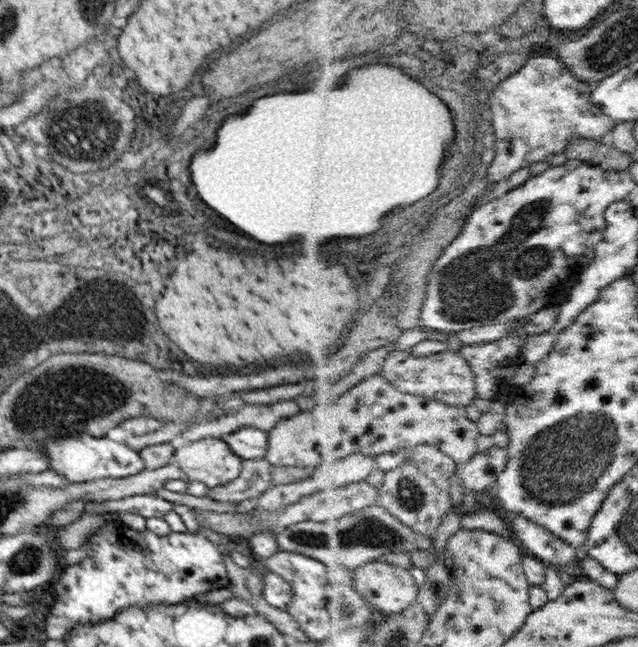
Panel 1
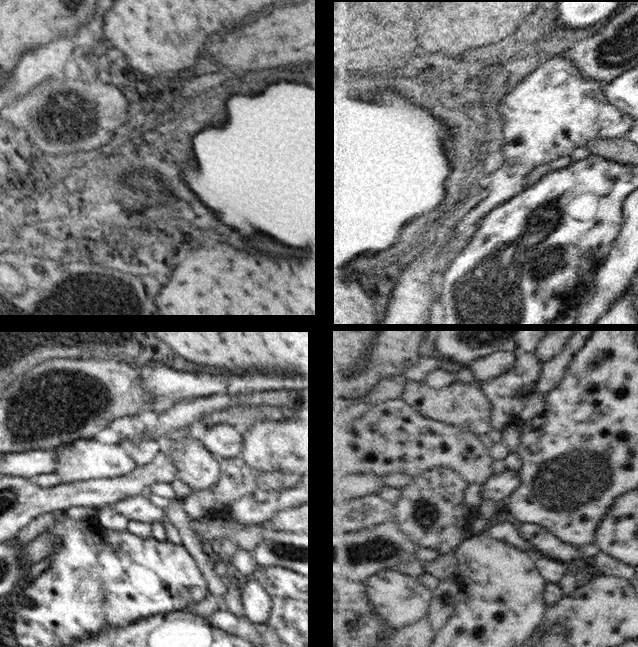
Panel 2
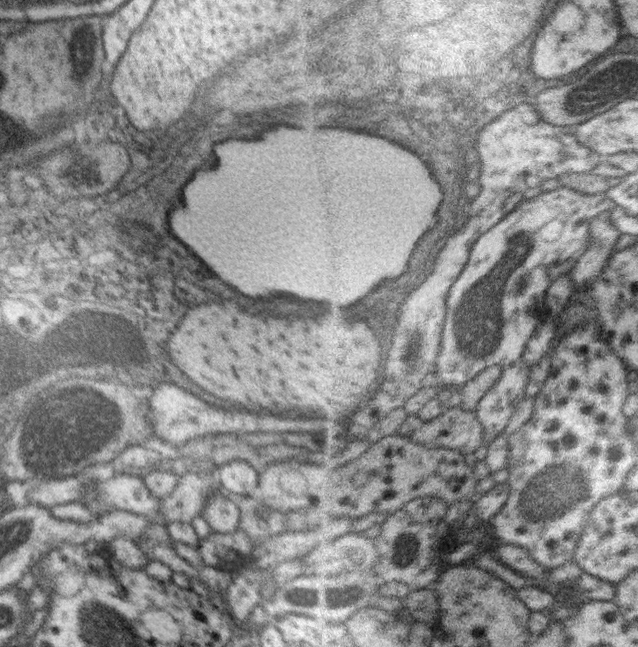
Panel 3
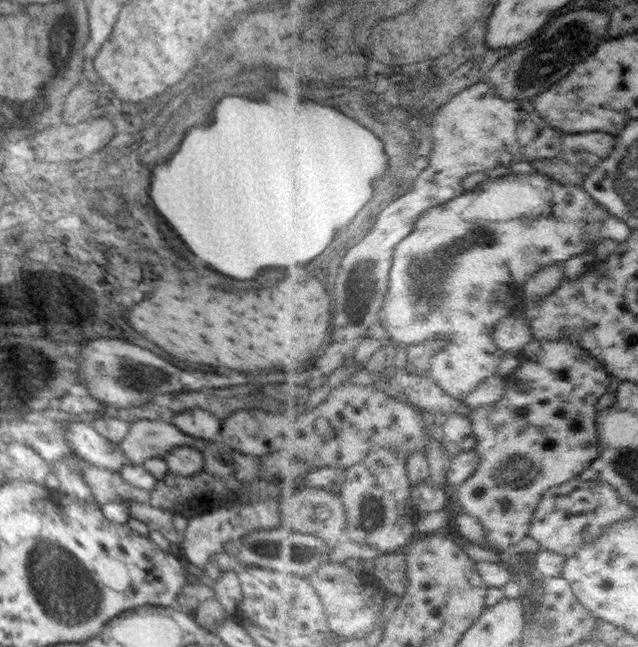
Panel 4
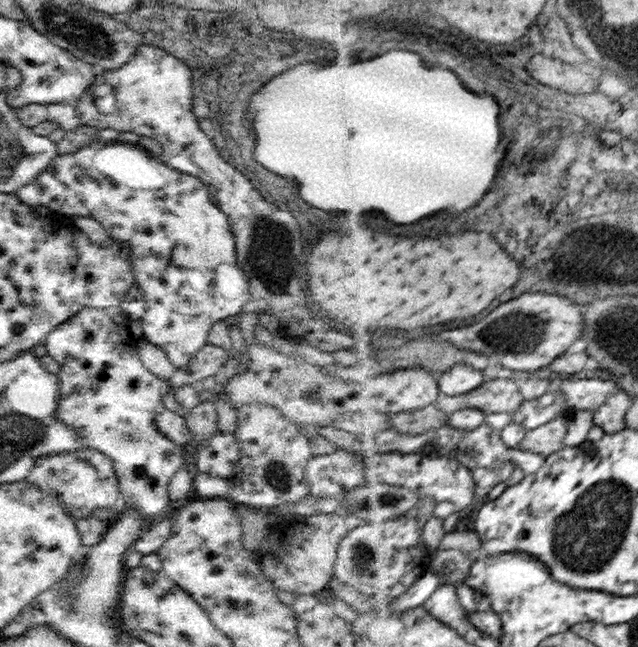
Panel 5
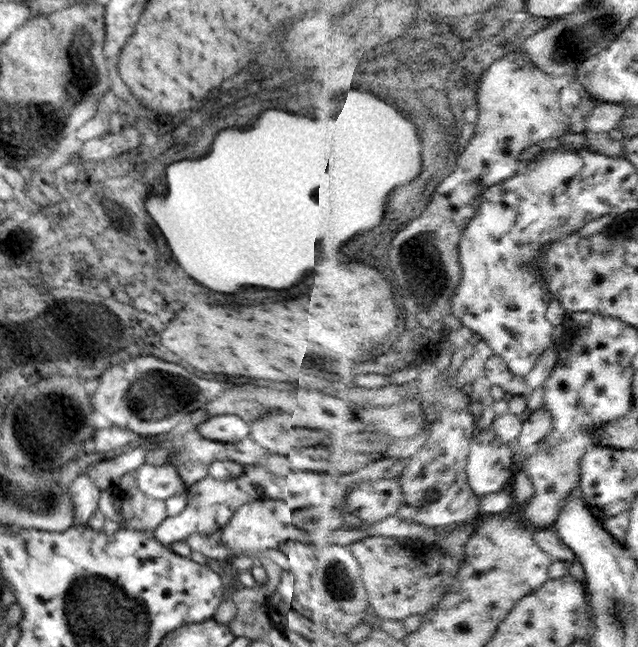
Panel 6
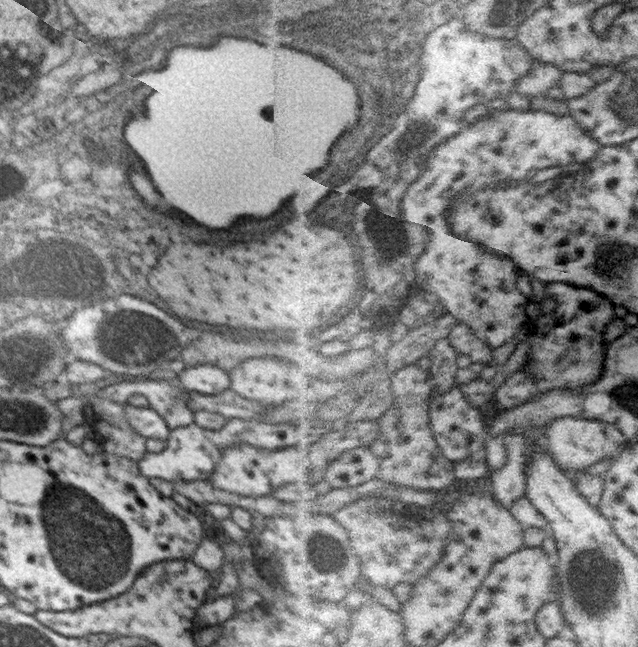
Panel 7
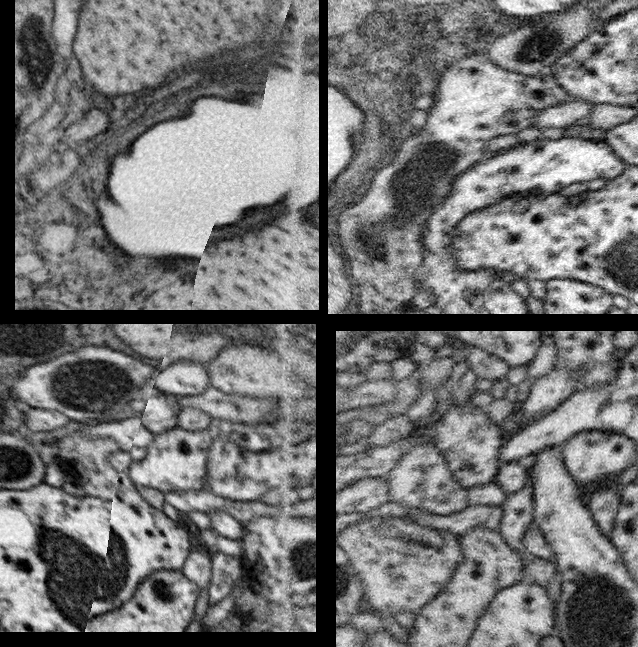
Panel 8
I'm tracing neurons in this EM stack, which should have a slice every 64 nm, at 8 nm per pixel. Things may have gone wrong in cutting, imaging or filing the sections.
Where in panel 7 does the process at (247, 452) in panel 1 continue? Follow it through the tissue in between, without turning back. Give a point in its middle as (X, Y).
(204, 380)

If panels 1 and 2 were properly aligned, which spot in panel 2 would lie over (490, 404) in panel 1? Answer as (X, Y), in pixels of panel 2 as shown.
(500, 435)

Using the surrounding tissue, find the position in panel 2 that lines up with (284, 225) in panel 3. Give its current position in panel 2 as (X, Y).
(284, 175)

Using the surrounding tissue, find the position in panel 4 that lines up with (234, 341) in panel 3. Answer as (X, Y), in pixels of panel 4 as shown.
(206, 312)

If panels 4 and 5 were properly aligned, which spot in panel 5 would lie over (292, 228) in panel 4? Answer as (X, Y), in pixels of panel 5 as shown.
(351, 176)

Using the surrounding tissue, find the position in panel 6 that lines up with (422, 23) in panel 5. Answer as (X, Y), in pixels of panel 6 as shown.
(244, 84)

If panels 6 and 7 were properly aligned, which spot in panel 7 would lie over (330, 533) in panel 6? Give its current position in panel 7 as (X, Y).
(310, 505)

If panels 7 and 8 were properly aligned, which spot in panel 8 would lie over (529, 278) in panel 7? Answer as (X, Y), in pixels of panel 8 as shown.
(524, 278)

